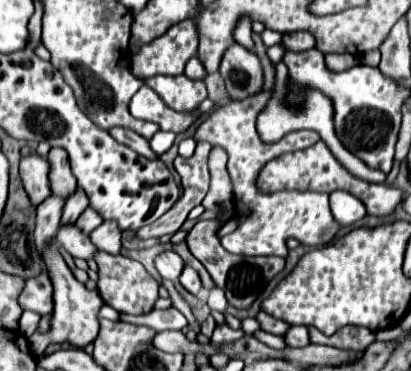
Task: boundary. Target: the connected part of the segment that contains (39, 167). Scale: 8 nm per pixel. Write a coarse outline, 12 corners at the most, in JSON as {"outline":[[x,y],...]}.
{"outline":[[21,157],[23,187],[33,205],[51,195],[49,163]]}

